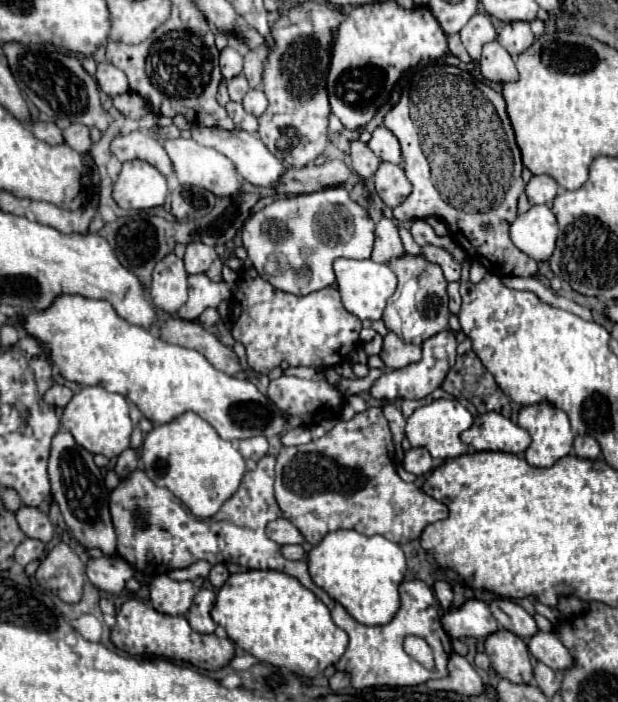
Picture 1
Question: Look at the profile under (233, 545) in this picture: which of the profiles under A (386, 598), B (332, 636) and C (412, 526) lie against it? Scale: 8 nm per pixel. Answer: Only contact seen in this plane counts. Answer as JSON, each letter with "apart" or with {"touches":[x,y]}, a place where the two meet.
{"A":{"touches":[311,577]},"B":{"touches":[287,575]},"C":{"touches":[273,488]}}

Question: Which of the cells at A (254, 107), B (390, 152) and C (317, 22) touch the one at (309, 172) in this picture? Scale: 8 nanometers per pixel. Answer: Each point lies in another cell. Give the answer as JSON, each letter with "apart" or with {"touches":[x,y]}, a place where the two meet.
{"A":"apart","B":"apart","C":{"touches":[301,167]}}

